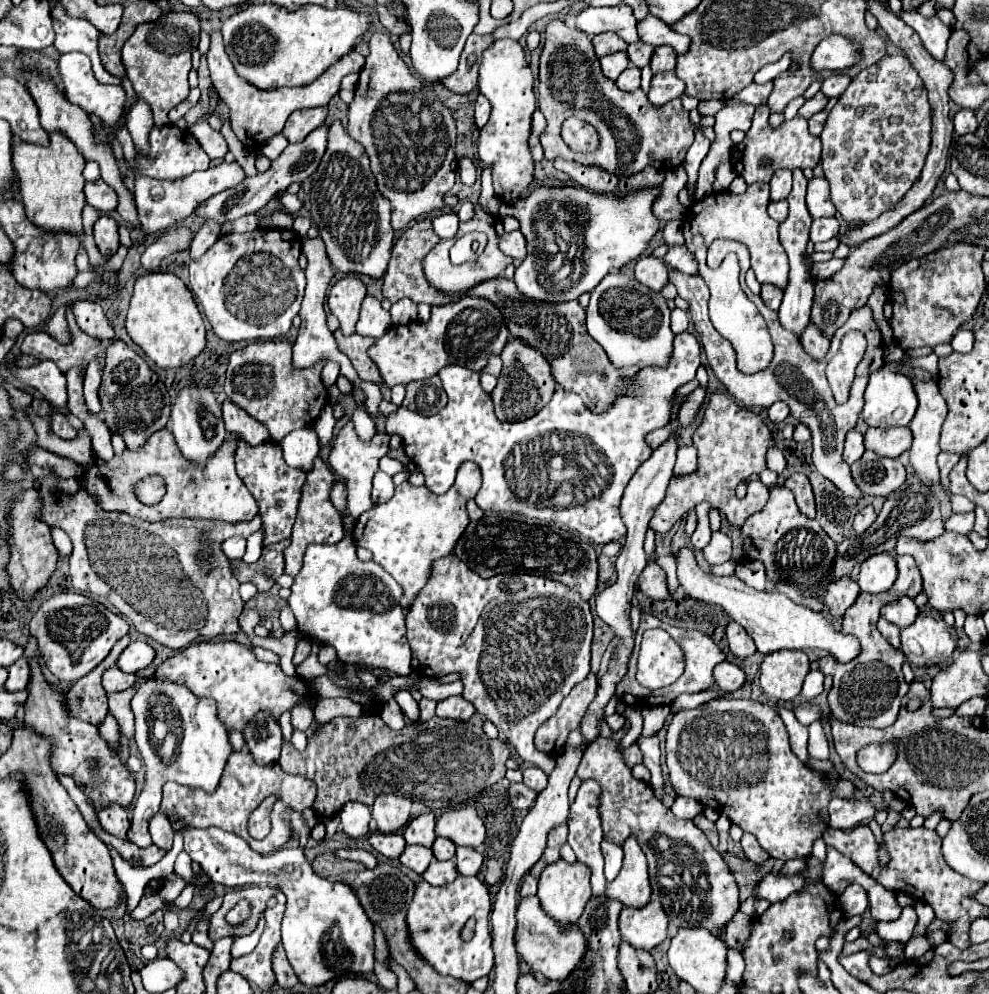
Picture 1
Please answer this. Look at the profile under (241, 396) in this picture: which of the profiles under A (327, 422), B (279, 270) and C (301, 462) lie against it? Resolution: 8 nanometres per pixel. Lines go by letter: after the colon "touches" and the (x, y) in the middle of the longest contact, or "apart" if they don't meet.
A: touches (319, 413)
B: touches (264, 339)
C: touches (294, 430)

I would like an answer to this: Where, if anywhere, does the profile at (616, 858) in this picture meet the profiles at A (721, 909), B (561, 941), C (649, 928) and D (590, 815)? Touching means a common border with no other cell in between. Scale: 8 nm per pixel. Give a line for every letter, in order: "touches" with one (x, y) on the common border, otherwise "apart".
A: touches (612, 841)
B: apart
C: apart
D: touches (604, 861)

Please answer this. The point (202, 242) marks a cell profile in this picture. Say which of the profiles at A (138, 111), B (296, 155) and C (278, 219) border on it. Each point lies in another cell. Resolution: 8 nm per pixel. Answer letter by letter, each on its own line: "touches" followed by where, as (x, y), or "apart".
A: apart
B: touches (214, 219)
C: apart

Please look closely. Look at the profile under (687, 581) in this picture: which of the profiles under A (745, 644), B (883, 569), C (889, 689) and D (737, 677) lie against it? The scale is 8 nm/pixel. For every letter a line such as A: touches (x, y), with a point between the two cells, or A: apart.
A: touches (746, 632)
B: apart
C: touches (858, 652)
D: apart

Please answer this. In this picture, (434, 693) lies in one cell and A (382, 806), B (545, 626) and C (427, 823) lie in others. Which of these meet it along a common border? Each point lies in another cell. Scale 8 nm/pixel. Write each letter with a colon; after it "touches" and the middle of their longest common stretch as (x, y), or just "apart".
A: apart
B: touches (431, 677)
C: apart

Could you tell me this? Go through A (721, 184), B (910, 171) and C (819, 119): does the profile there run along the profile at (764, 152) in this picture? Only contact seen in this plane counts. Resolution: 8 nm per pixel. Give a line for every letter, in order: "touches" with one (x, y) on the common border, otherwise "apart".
A: touches (734, 168)
B: touches (820, 148)
C: touches (809, 130)

